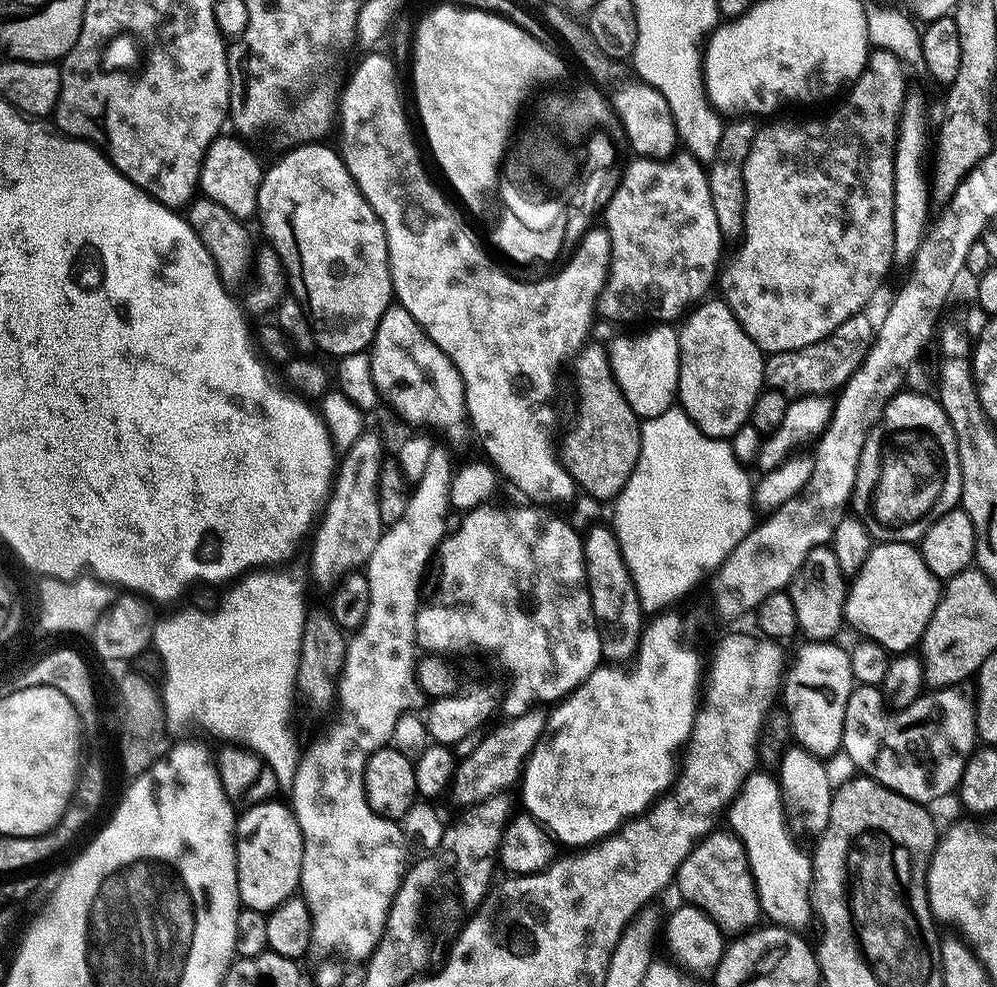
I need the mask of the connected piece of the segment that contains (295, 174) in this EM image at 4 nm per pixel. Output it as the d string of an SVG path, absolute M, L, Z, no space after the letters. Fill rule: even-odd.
M304 142L299 146L293 147L292 152L288 152L273 168L269 167L264 173L264 181L260 183L258 190L258 221L264 227L264 232L268 235L267 243L278 254L280 261L284 263L284 275L288 277L288 287L291 295L295 296L297 302L304 308L304 314L308 318L308 325L312 328L314 344L317 349L321 348L324 352L329 352L334 358L341 358L352 355L355 352L363 352L371 345L374 334L378 330L378 322L382 314L393 303L394 293L392 291L392 271L388 261L388 239L386 230L374 214L370 202L366 202L364 195L360 193L360 187L354 182L354 178L348 173L348 168L344 165L339 151L335 147L327 148L324 144L312 144Z

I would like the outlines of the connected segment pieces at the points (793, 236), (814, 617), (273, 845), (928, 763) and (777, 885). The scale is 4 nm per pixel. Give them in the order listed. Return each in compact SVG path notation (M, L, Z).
M879 50L869 51L860 76L847 89L848 97L829 116L824 116L821 120L800 120L797 124L792 120L780 120L777 124L766 125L765 128L764 125L757 127L756 137L750 146L750 154L744 167L746 210L742 239L739 241L740 250L729 262L728 269L726 264L719 273L718 288L724 291L722 299L730 306L734 318L738 318L742 330L746 330L748 337L759 346L761 352L789 352L826 338L838 326L842 326L846 318L857 315L863 309L860 307L875 294L876 287L883 282L884 275L888 272L888 267L894 264L894 154L899 121L906 99L904 74L906 75L906 68L894 54Z
M831 547L812 548L806 562L796 571L796 577L786 591L794 602L794 614L798 614L798 629L805 632L812 642L828 642L840 632L840 624L845 623L844 600L848 596L849 585L844 572L838 566Z
M276 803L245 807L236 821L236 869L240 902L243 907L265 914L297 895L302 874L302 830L291 807L287 803Z
M856 684L846 702L843 755L848 755L863 775L919 804L928 806L931 800L940 800L947 792L955 793L966 762L978 744L976 705L971 695L964 696L964 690L960 686L937 688L921 694L910 706L892 711L877 685Z
M771 771L751 772L726 809L726 824L732 835L744 843L750 870L756 880L761 913L767 919L769 916L773 925L782 928L804 930L811 920L813 923L812 858L796 845L799 843L788 830L780 782Z

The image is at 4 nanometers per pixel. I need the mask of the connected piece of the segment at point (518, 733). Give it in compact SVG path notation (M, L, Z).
M529 710L523 712L520 716L514 716L505 719L505 724L500 724L493 730L489 736L484 736L476 744L476 749L469 754L465 760L461 759L456 767L452 783L450 785L450 793L454 799L460 803L460 806L476 804L479 800L484 800L487 796L497 796L500 792L508 792L511 784L521 779L524 771L524 765L528 763L528 757L532 755L537 740L541 739L546 732L546 716L545 713L536 712L537 710Z

